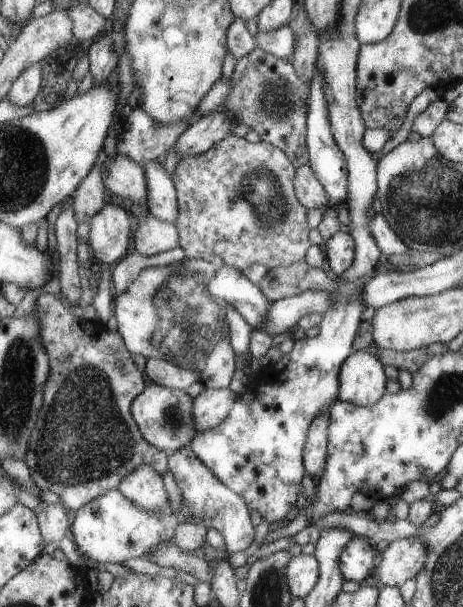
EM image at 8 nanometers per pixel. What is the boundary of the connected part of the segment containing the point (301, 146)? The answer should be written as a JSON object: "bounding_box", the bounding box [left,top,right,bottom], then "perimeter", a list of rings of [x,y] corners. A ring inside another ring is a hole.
{"bounding_box":[223,47,311,168],"perimeter":[[[259,47],[237,59],[232,75],[232,91],[223,110],[232,111],[237,121],[261,134],[263,141],[282,149],[298,168],[310,163],[308,148],[308,103],[311,86],[296,72],[292,59],[283,59]]]}

